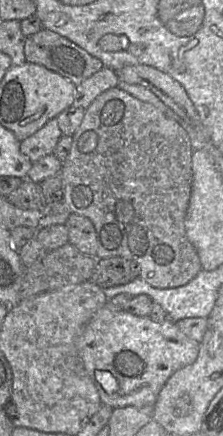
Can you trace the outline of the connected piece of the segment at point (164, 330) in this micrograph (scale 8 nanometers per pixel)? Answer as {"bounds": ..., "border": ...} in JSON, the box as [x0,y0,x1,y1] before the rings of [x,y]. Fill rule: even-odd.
{"bounds":[79,300,200,408],"border":[[[108,300],[87,323],[79,337],[79,354],[93,379],[102,402],[112,408],[154,407],[168,379],[179,369],[195,362],[200,342],[187,337],[173,322],[156,322],[116,308]]]}

